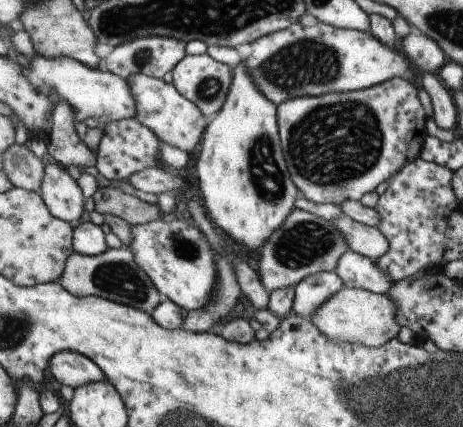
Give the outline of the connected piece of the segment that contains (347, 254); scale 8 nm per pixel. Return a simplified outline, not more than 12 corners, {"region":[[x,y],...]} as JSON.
{"region":[[343,250],[333,272],[343,286],[383,294],[388,280],[368,257]]}

